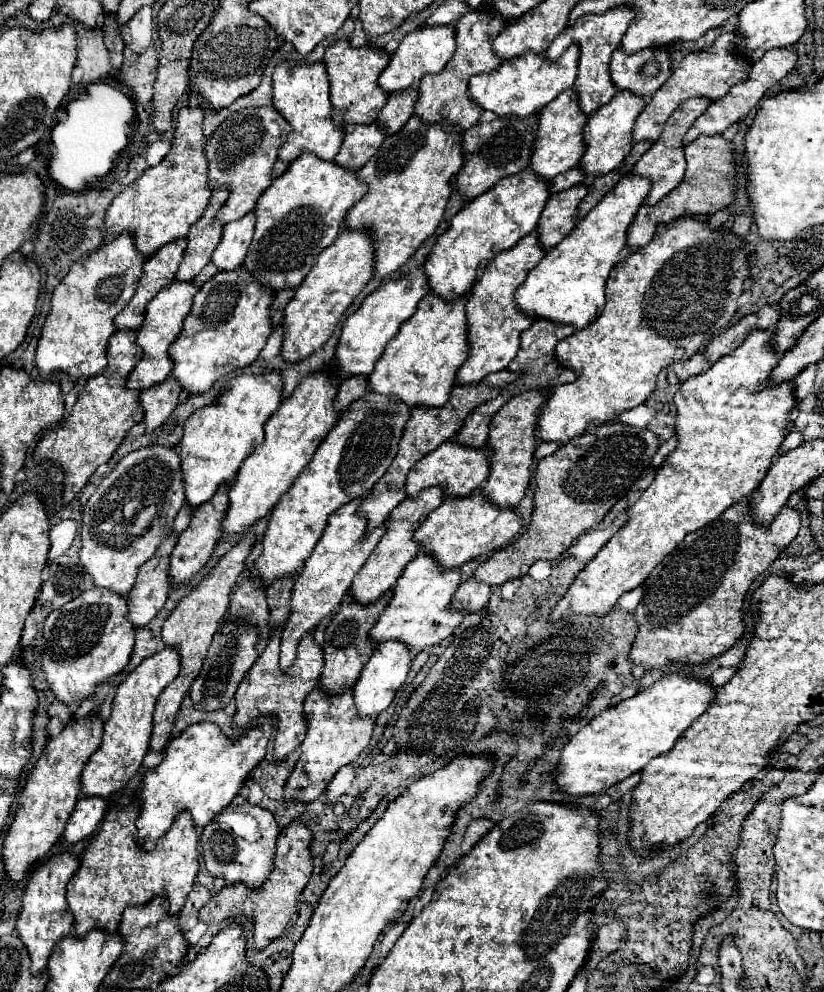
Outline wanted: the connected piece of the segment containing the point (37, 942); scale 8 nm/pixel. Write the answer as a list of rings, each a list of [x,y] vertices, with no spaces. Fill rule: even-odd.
[[[62,852],[42,862],[28,878],[16,930],[30,952],[32,974],[38,974],[46,968],[54,944],[62,940],[64,934],[68,934],[74,926],[74,914],[68,910],[68,902],[66,902],[66,884],[76,870],[78,870],[78,858],[72,856],[70,852]]]

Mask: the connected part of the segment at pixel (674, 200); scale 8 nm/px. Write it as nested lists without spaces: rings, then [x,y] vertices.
[[[720,134],[716,136],[700,136],[694,142],[686,146],[686,176],[682,184],[666,194],[660,202],[648,206],[644,204],[640,212],[636,214],[636,220],[628,228],[628,246],[632,248],[642,248],[648,246],[656,226],[658,224],[668,224],[684,214],[694,214],[694,216],[710,216],[734,202],[736,190],[738,190],[738,180],[736,180],[736,158],[734,158],[734,144]]]

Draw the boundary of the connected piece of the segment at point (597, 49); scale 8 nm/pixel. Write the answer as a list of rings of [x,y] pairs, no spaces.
[[[618,6],[618,8],[612,8],[612,10],[606,10],[604,14],[584,14],[580,16],[574,24],[568,24],[564,32],[560,32],[552,46],[548,48],[548,58],[550,60],[556,60],[570,44],[578,44],[580,46],[580,62],[578,62],[578,78],[574,82],[574,86],[578,88],[578,96],[580,96],[580,106],[582,106],[582,112],[586,114],[592,114],[596,112],[602,104],[606,104],[618,90],[616,86],[612,86],[612,78],[608,74],[608,62],[610,62],[610,56],[616,48],[620,48],[620,40],[622,36],[626,34],[630,22],[634,20],[636,12],[632,6]]]

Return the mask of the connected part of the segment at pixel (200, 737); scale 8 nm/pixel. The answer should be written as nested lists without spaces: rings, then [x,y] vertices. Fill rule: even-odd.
[[[204,720],[188,726],[178,738],[172,738],[164,762],[144,776],[144,788],[140,792],[142,810],[138,816],[138,838],[142,846],[152,850],[182,810],[190,810],[194,824],[200,828],[212,822],[234,800],[250,772],[264,760],[270,736],[272,722],[264,722],[238,738],[230,738],[214,722]]]

